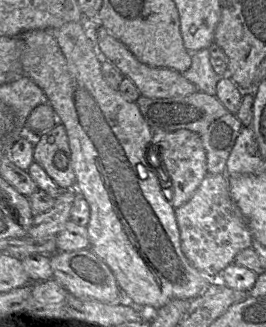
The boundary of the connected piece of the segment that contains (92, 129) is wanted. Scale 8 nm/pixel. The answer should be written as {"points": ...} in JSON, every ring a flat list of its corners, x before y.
{"points":[[83,21,83,22,69,22,69,23,66,23,66,24,64,24,63,26,61,26,59,28,47,28,47,29,43,29,43,30,27,31,27,32,22,33,20,38,21,38,22,42,23,42,23,51,22,51,22,54,20,56,20,68,22,70,22,73,25,76,28,76,29,78,31,78,43,90,43,92,45,93,45,95,48,98,48,102,53,107,53,109,54,109,54,111,55,111,55,113,57,115,58,122,63,124,65,126,65,128,66,128,66,132,67,132,67,135,68,135,68,142,69,142,69,146,70,146,70,151,71,151,72,165,73,165,75,176,76,176,75,190,76,190,76,192,77,192,77,194,79,196,83,197,88,202,88,205,90,207,90,218,89,218,89,222,88,222,88,224,86,226,87,230,88,230,88,235,89,235,89,249,91,249,98,257,100,257,109,266,109,268,111,269,112,273,114,274,114,276,116,278,116,281,117,281,118,286,120,287,120,289,122,291,124,291,127,294,127,296,129,298,131,298,132,301,136,305,139,305,139,306,151,306,151,307,153,307,155,309,159,309,159,308,163,307,164,305,166,305,171,300,174,300,174,299,192,300,195,297,197,297,198,295,200,295,203,292,203,290,205,289,205,287,209,284,209,280,218,280,218,279,208,279,202,272,200,272,198,269,193,267,192,264,188,261,188,259,186,258,186,256,184,255,184,253,183,253,183,251,181,249,180,231,179,231,179,227,178,227,176,216,175,216,175,209,173,208,171,203,166,199,166,192,165,192,165,195,164,195,164,189,161,186,161,177,159,178,159,175,156,172,156,170,147,162,147,158,148,158,148,160,153,164,153,166,155,166,155,168,157,170,163,172,162,162,161,162,160,155,159,155,161,153,159,152,158,148,151,148,151,144,152,144,151,141,153,139,153,133,154,132,150,128,148,123,146,122,145,118,142,116,137,103,127,100,121,94,121,92,119,90,111,88,107,84,107,82,105,81,105,79,103,77,103,74,102,74,102,57,99,54,97,46,95,44,94,26,92,26,92,24,86,25,86,21]]}

